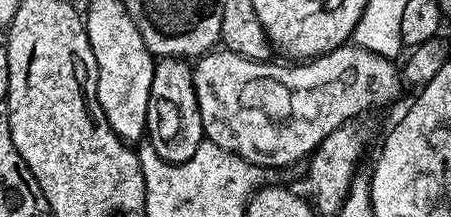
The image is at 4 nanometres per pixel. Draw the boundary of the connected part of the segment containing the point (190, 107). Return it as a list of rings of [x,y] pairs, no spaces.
[[[163,57],[155,64],[147,106],[145,139],[153,145],[157,157],[166,163],[189,161],[189,157],[193,157],[193,153],[197,153],[197,149],[205,142],[192,70],[192,64],[179,57]]]

